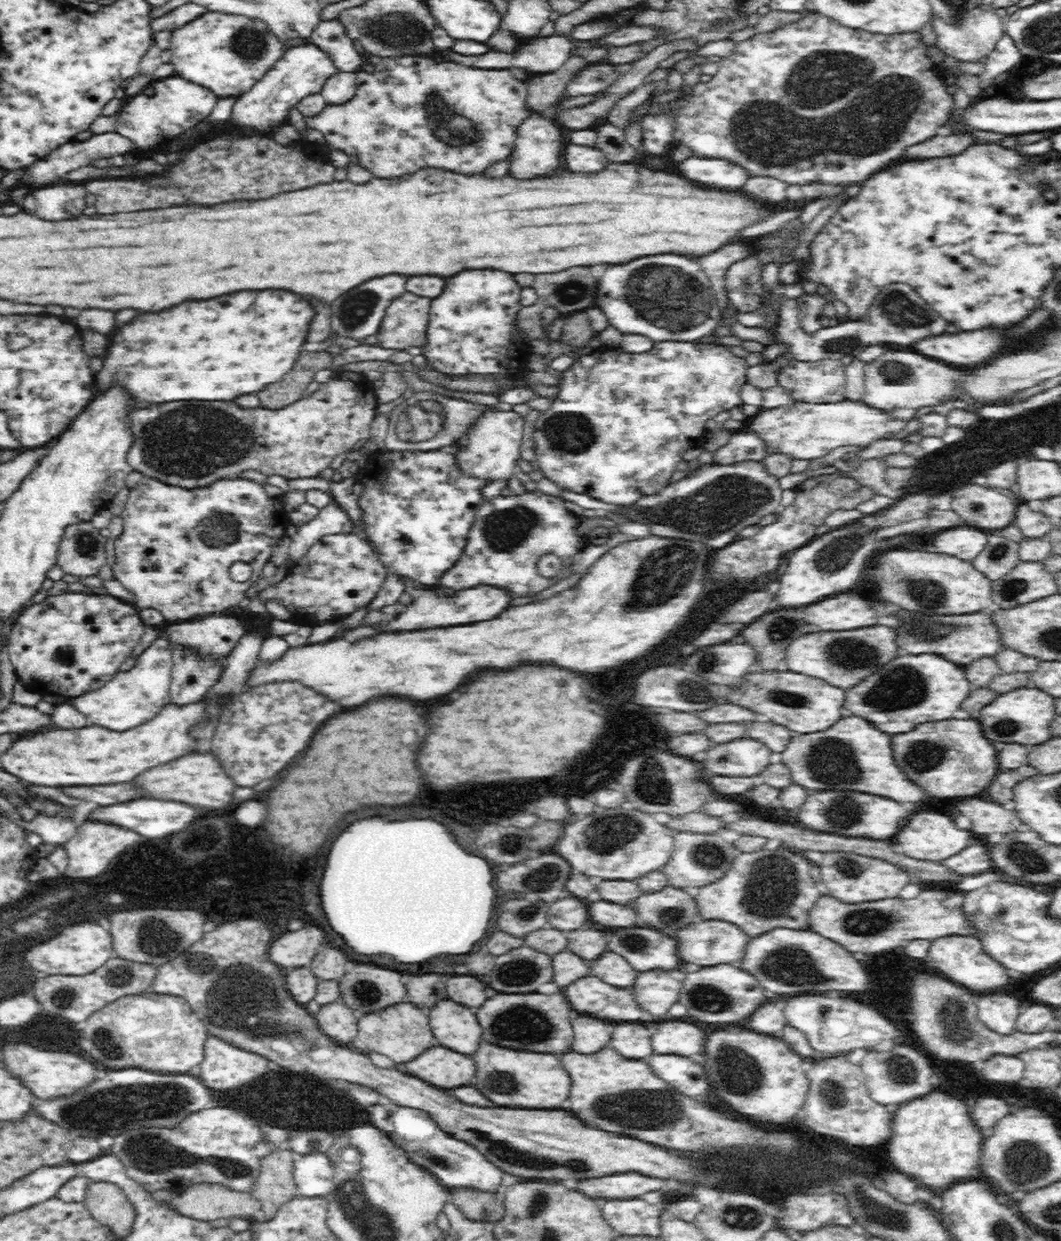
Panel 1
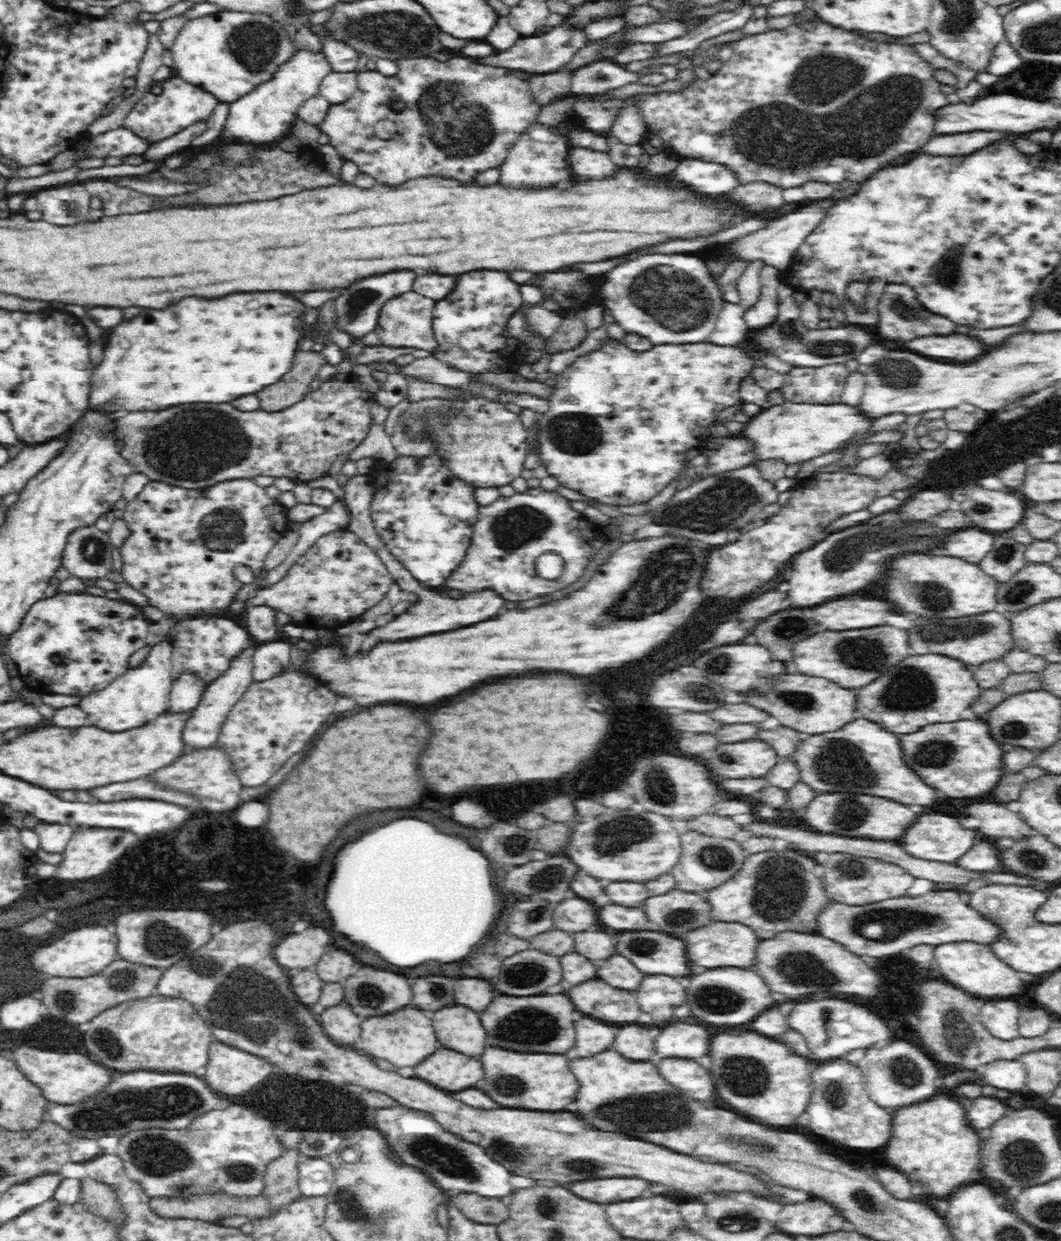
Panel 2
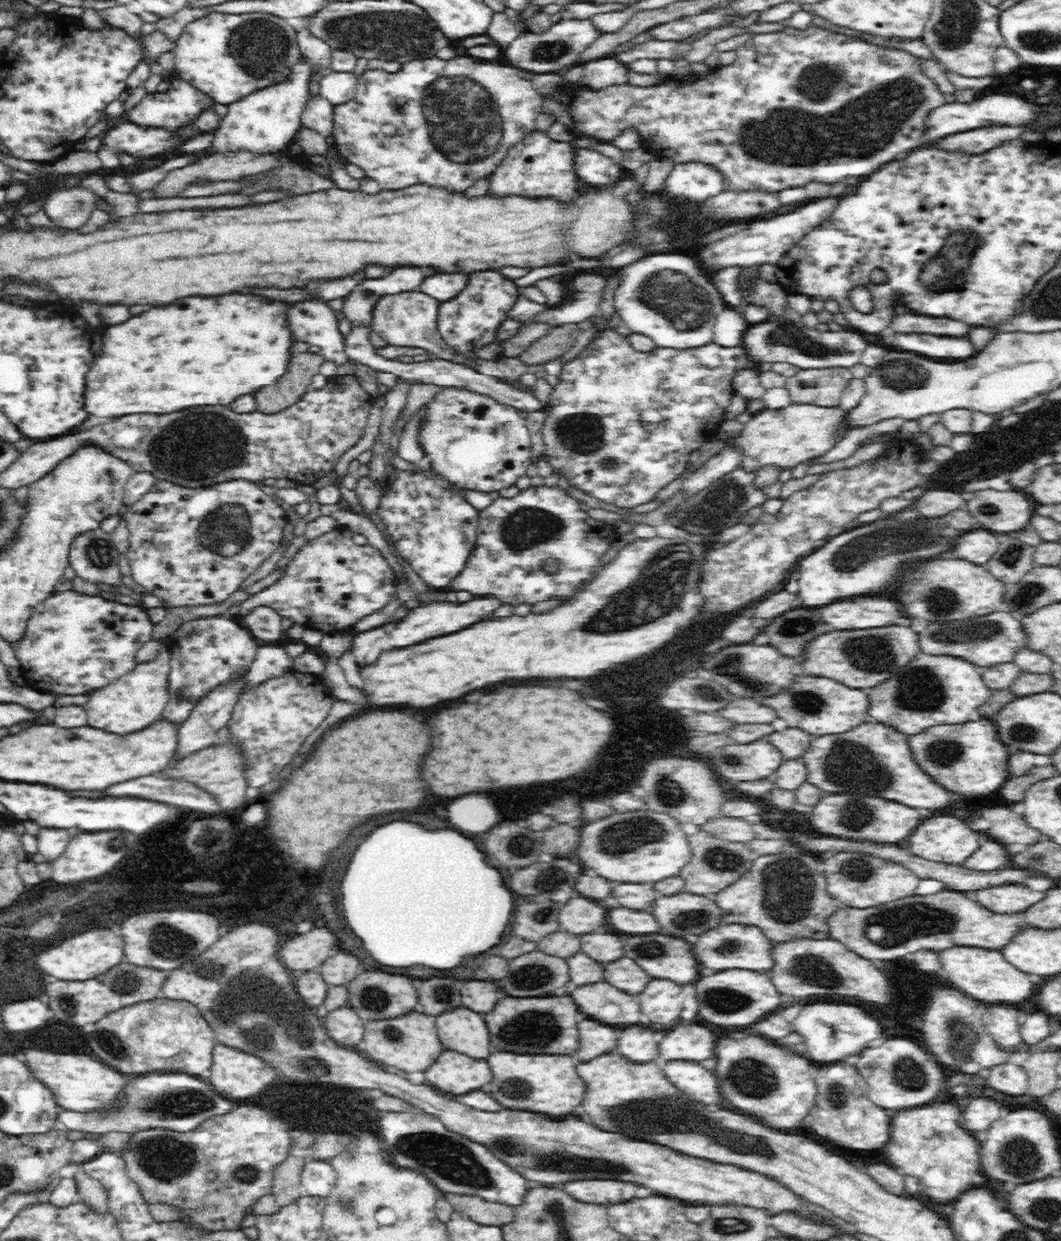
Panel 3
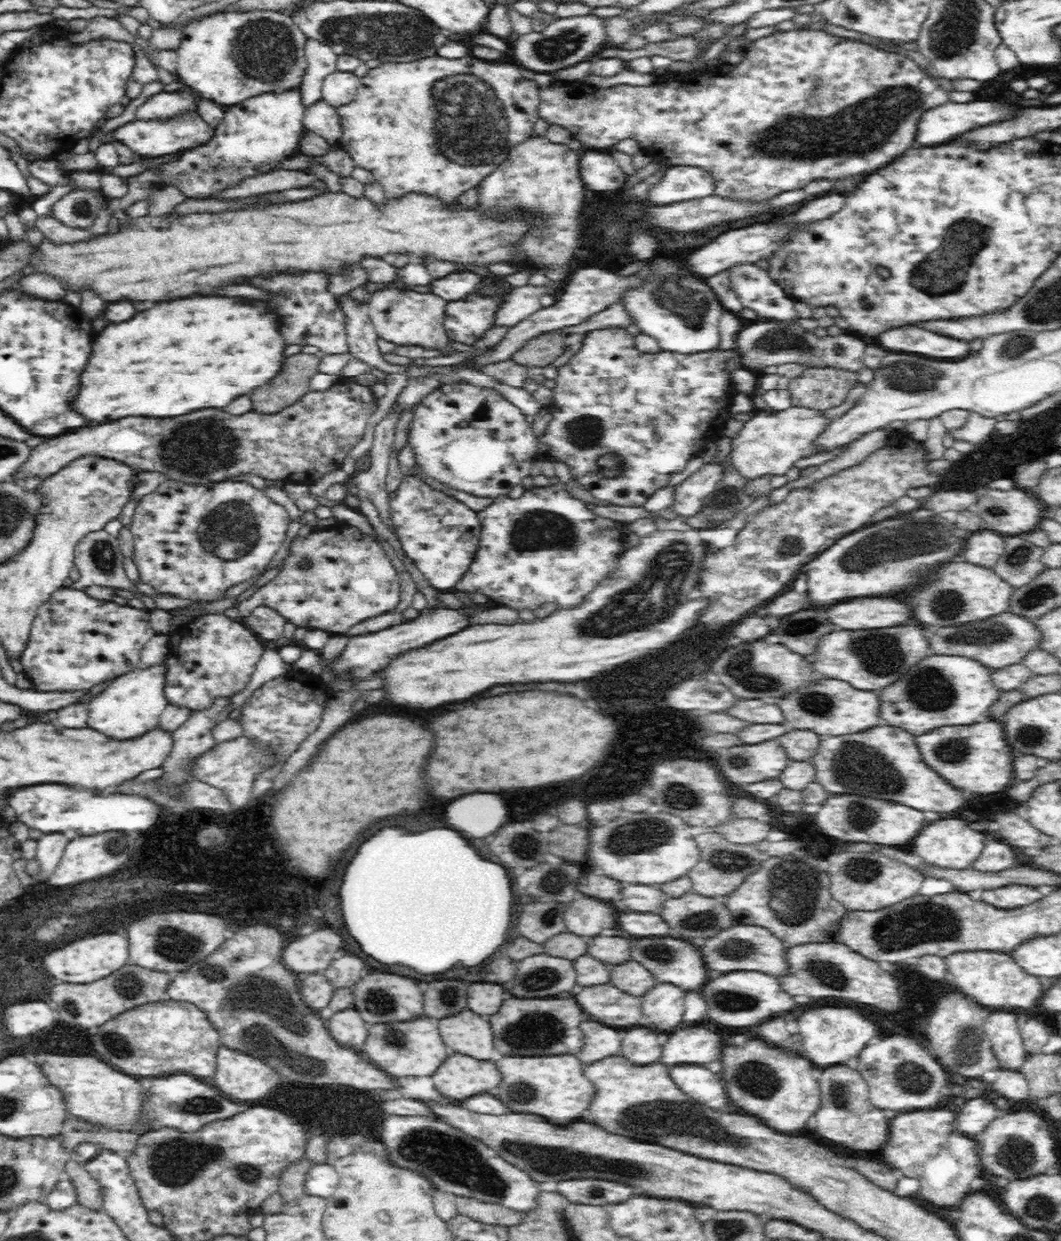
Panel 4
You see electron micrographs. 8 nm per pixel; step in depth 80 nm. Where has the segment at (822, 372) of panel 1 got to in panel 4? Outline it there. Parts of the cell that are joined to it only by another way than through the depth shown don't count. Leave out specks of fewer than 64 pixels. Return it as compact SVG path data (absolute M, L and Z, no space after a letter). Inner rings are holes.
M810 367L802 376L790 379L791 406L826 412L842 406L852 388L860 384L854 372L832 367Z

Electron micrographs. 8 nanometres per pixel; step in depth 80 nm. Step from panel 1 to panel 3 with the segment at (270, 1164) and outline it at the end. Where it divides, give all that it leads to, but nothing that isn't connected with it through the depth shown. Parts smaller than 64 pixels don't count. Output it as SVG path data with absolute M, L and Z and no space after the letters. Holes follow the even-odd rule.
M293 1155L277 1166L272 1182L274 1185L272 1194L274 1194L280 1206L293 1203L303 1195L304 1186L301 1183L301 1176L307 1162L307 1159Z

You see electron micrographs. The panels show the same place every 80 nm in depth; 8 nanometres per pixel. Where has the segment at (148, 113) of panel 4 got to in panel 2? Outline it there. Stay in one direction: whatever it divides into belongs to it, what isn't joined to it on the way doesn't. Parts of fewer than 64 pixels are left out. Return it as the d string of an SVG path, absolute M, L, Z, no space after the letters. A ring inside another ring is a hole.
M172 76L171 78L172 80L168 80L168 82L161 82L162 92L160 94L152 94L151 91L142 94L142 98L134 104L124 120L123 124L126 127L146 139L158 142L184 130L184 128L188 128L196 120L208 118L212 114L212 108L216 106L214 96L210 96L204 90L198 90L196 86L184 82L182 77Z

